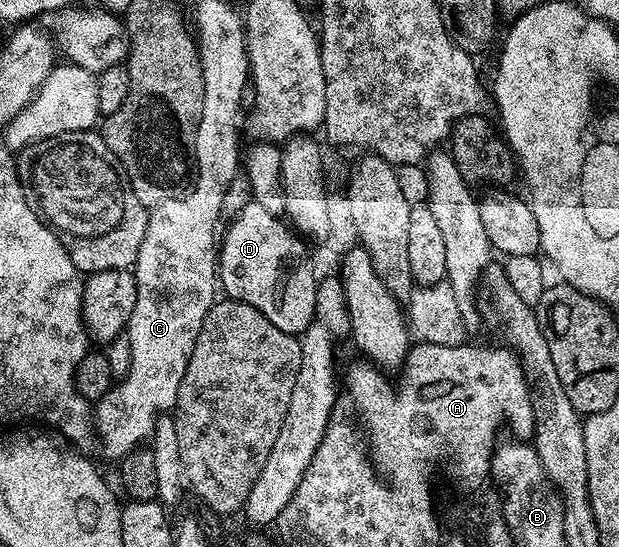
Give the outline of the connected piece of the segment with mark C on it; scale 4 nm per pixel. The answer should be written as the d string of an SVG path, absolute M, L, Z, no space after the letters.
M204 81L204 101L207 102L207 117L201 115L200 126L197 127L196 137L196 163L198 165L198 174L194 180L194 184L190 188L190 192L181 197L171 198L168 201L163 201L154 206L150 210L147 219L147 230L145 231L145 239L141 243L141 251L139 257L135 260L133 272L135 274L135 283L137 285L137 303L133 307L131 320L127 322L125 334L132 349L132 365L129 367L127 376L122 378L118 383L112 384L110 389L102 398L94 402L93 405L93 428L97 434L98 444L103 445L103 453L107 457L115 457L122 459L127 456L130 451L136 447L142 446L144 442L152 436L154 431L155 419L164 411L171 411L176 408L179 400L179 388L181 387L181 379L187 370L187 364L191 358L193 347L197 343L197 335L203 326L203 320L207 317L208 311L217 300L217 233L215 237L215 220L224 212L223 197L227 193L227 187L233 177L238 172L238 165L241 165L241 151L239 155L239 133L235 127L235 120L239 117L239 104L245 100L245 93L239 89L239 81Z

